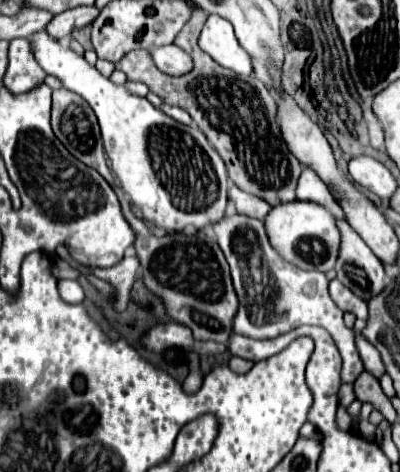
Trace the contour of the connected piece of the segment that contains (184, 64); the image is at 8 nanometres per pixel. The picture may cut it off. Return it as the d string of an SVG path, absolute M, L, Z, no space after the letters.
M161 45L161 47L147 47L155 65L167 75L185 75L191 71L191 57L177 45Z

